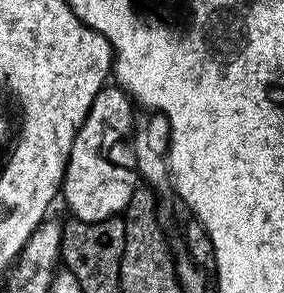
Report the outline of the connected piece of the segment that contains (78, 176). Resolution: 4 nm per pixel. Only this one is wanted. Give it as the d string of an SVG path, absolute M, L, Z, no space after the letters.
M105 87L94 99L82 127L76 132L64 172L62 201L64 197L77 222L104 221L107 217L123 214L124 208L130 203L130 195L134 195L138 187L135 168L128 166L127 169L112 158L112 152L133 136L132 107L134 101L123 89Z

